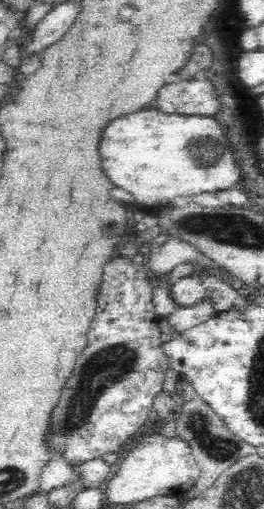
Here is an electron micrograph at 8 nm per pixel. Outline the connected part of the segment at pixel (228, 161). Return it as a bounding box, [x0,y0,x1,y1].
[99,110,242,208]

